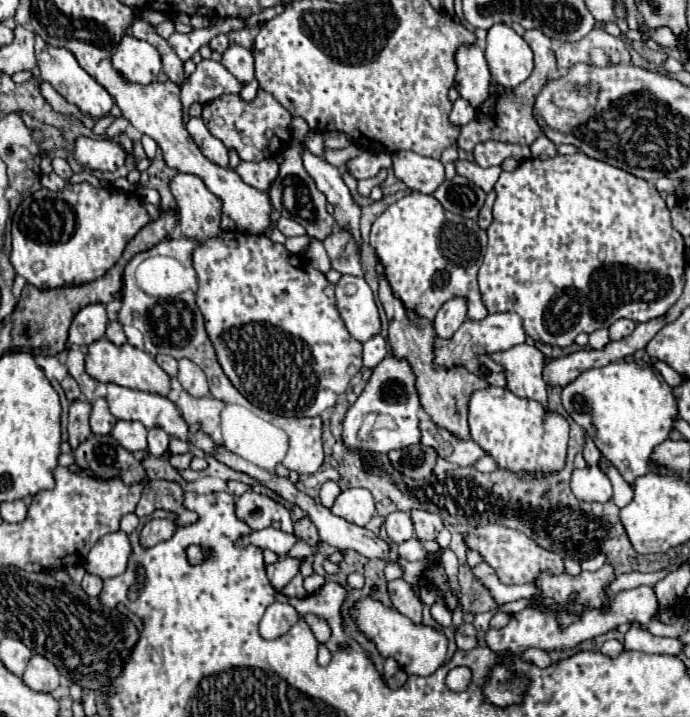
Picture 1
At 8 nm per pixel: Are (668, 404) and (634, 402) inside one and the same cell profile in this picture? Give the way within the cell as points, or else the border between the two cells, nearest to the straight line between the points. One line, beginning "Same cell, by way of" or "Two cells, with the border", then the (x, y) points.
Same cell, by way of (651, 415)

